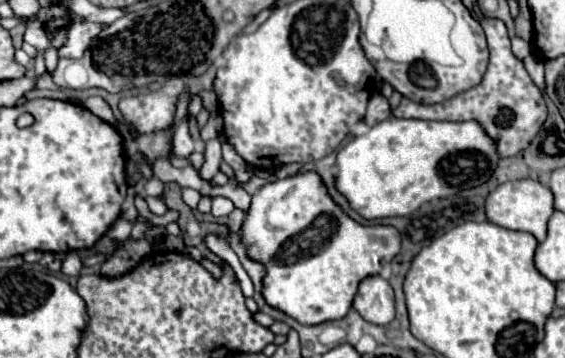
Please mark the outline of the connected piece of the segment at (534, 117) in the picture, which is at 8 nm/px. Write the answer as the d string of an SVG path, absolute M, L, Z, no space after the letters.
M479 19L485 29L487 45L489 45L489 67L481 81L481 85L463 91L443 103L437 105L419 105L411 99L401 99L399 107L393 111L395 117L403 119L425 119L425 121L479 121L487 135L497 143L499 157L511 157L519 151L527 149L531 139L539 133L547 119L547 105L543 93L535 87L523 63L511 53L509 35L505 23L499 19Z

